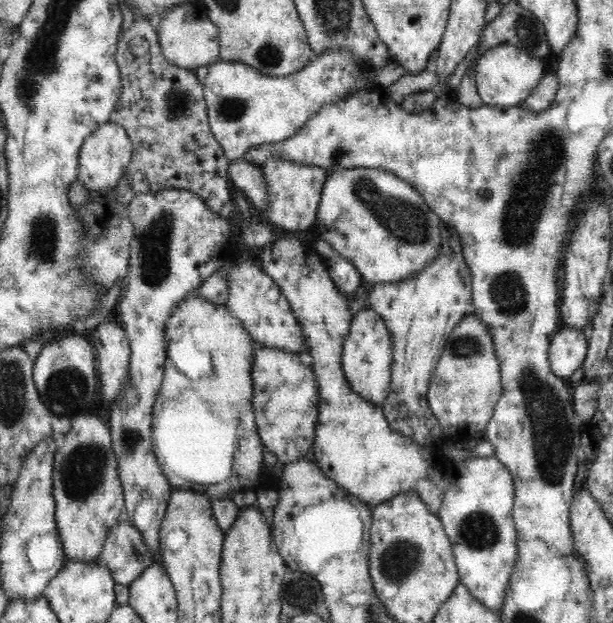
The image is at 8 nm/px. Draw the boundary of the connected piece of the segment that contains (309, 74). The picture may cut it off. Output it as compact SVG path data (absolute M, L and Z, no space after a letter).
M325 51L323 55L313 56L311 62L290 76L271 77L261 73L243 62L213 62L208 65L208 74L204 84L204 96L208 107L208 121L215 139L224 149L231 162L243 160L251 147L285 141L297 135L301 129L321 111L327 103L337 103L347 95L361 89L375 88L375 83L363 76L365 67L359 66L349 51Z

